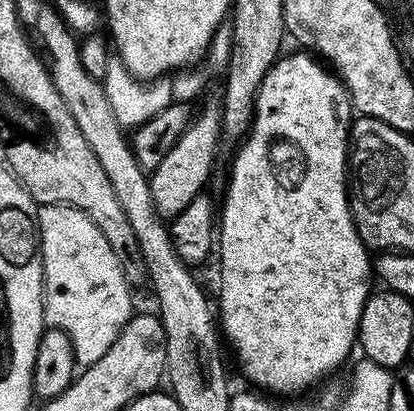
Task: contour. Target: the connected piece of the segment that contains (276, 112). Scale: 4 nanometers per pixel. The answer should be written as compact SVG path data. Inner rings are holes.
M296 52L300 53L292 53L289 57L288 54L281 56L266 75L266 79L262 79L262 87L256 96L256 112L252 114L252 127L248 130L248 136L239 142L240 150L232 161L232 174L228 177L228 190L224 193L224 201L222 197L222 212L218 217L218 253L220 249L218 325L223 336L227 340L228 337L232 340L232 349L240 360L241 371L256 384L253 386L257 390L267 391L272 395L300 395L319 386L325 379L331 378L328 376L351 355L352 349L354 353L362 311L370 296L368 276L371 278L374 273L369 250L352 222L350 190L346 184L348 131L354 120L352 101L348 97L344 82L331 68L325 67L315 56L307 52Z

